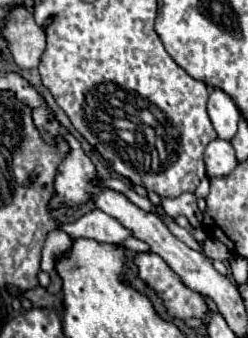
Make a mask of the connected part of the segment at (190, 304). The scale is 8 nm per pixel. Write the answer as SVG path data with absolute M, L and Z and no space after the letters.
M136 253L134 265L138 277L160 295L168 315L178 319L204 319L210 311L206 297L182 285L182 279L156 253Z

